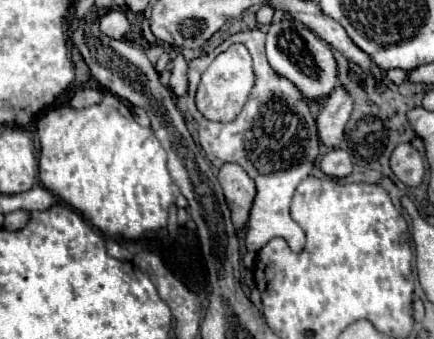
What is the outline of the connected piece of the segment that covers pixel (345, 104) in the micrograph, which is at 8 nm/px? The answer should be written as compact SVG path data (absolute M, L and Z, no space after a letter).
M343 85L335 87L329 99L321 105L317 115L317 129L321 143L325 143L327 147L339 147L343 139L345 123L353 107L355 107L355 99L351 97L351 93Z

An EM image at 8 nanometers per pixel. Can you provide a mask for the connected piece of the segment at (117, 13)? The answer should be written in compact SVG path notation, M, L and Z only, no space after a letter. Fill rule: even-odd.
M121 9L107 11L99 23L101 23L101 31L113 39L121 39L129 31L129 21Z

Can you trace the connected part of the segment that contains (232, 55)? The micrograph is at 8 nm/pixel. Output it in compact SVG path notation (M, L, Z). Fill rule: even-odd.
M231 45L227 51L215 57L215 61L207 67L207 71L201 77L199 89L197 89L197 109L203 113L209 121L229 123L233 121L239 111L243 109L249 93L253 87L253 67L251 67L251 55L245 49L245 45Z

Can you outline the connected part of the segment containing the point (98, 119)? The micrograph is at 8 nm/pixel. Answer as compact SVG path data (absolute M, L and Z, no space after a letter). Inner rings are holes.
M105 93L101 105L73 109L69 105L51 109L37 123L41 143L39 153L39 179L55 197L69 203L83 213L105 237L113 239L139 239L141 233L161 229L167 225L167 209L175 203L179 187L171 181L167 171L167 153L159 145L149 127L135 123L133 113L125 101L113 93Z

